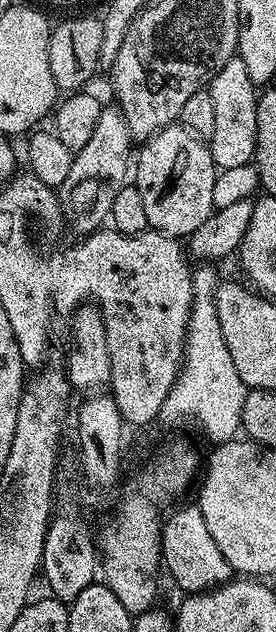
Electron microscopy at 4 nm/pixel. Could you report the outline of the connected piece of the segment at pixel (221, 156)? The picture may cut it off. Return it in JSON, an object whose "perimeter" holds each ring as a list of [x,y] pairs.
{"perimeter":[[[237,57],[230,59],[228,65],[224,65],[224,69],[220,69],[220,73],[216,73],[216,77],[212,77],[208,90],[214,103],[216,117],[216,130],[208,141],[215,168],[227,171],[245,167],[253,160],[256,149],[256,101],[258,96],[256,84],[252,81],[252,77],[248,77],[248,68],[244,66],[244,61],[240,61]]]}

